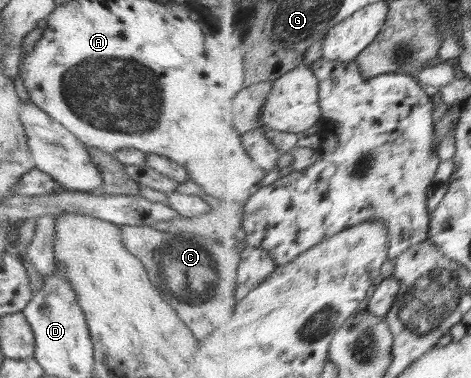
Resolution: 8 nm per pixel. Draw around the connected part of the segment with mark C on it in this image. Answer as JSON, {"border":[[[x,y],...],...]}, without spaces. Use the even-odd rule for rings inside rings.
{"border":[[[150,226],[119,227],[123,245],[145,266],[151,282],[160,286],[162,296],[172,304],[180,320],[188,324],[198,340],[204,340],[228,317],[234,322],[237,288],[240,288],[240,265],[245,257],[241,244],[221,243],[199,235],[175,235]],[[182,292],[186,292],[186,296]]]}

